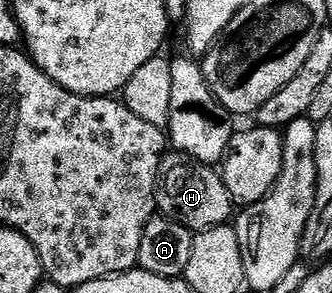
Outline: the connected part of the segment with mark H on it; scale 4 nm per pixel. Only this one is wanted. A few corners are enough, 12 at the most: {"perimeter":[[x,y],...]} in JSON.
{"perimeter":[[162,156],[156,207],[195,233],[236,211],[221,174]]}

